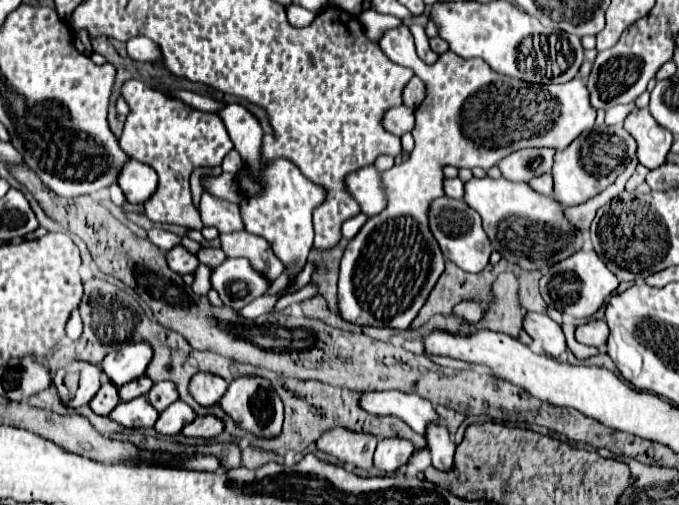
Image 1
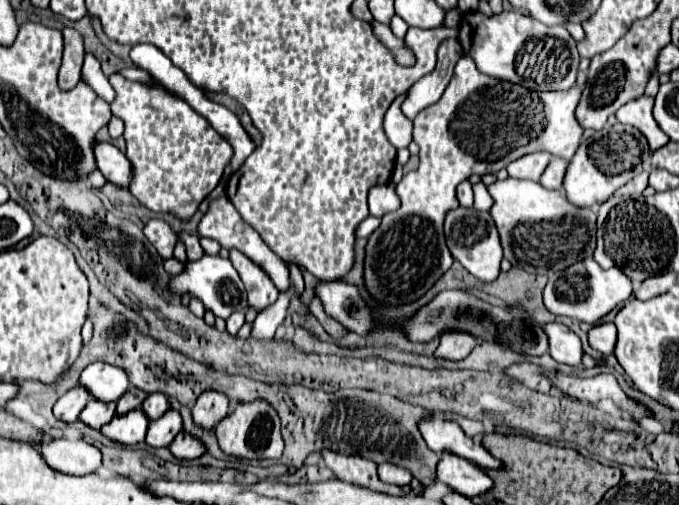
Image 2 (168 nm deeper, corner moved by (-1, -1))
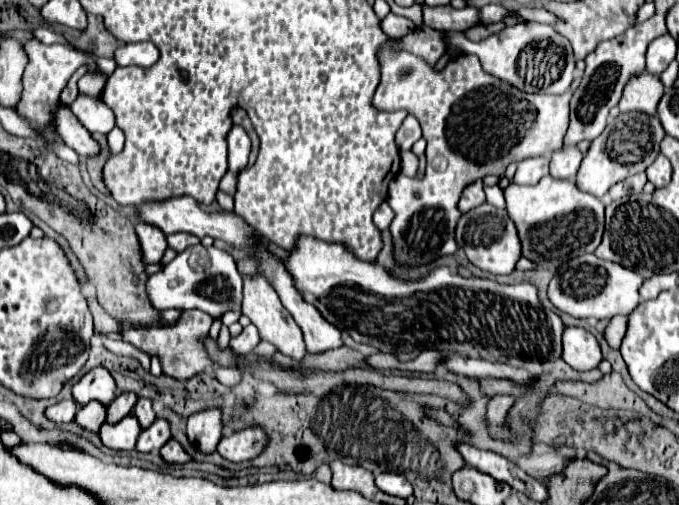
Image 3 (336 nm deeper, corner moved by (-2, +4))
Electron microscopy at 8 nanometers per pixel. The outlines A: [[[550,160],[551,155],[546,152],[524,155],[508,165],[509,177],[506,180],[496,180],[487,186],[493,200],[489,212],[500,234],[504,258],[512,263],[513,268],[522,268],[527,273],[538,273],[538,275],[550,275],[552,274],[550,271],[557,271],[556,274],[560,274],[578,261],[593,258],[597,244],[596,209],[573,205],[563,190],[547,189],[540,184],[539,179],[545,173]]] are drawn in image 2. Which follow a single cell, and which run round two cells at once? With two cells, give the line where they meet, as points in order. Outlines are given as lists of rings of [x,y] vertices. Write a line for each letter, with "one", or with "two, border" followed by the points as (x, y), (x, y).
A: two, border (509, 177), (524, 179), (538, 182)

